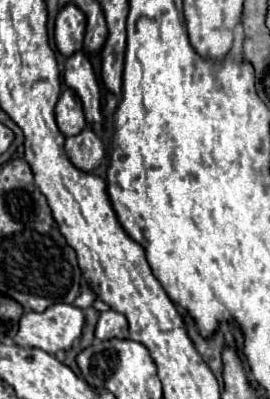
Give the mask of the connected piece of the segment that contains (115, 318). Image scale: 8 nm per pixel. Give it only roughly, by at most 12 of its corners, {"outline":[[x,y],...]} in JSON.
{"outline":[[115,310],[101,314],[99,340],[129,338],[127,318]]}

